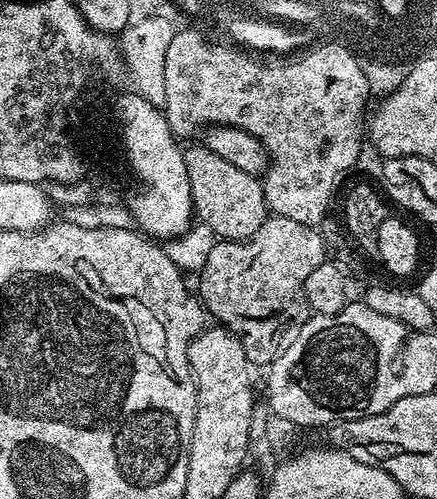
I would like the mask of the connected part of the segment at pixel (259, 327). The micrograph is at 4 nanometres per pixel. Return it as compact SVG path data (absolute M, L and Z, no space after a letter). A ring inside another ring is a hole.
M269 215L266 216L263 227L259 227L259 231L255 231L255 235L251 235L247 240L226 241L221 239L211 247L211 253L199 272L199 278L201 278L199 300L204 312L208 316L210 313L217 320L214 322L220 328L228 329L240 339L250 366L272 366L279 352L279 345L276 345L276 341L281 328L300 309L303 309L307 275L311 275L311 271L315 271L315 267L319 267L327 257L325 241L317 232L318 230L312 225L295 223L295 219Z

